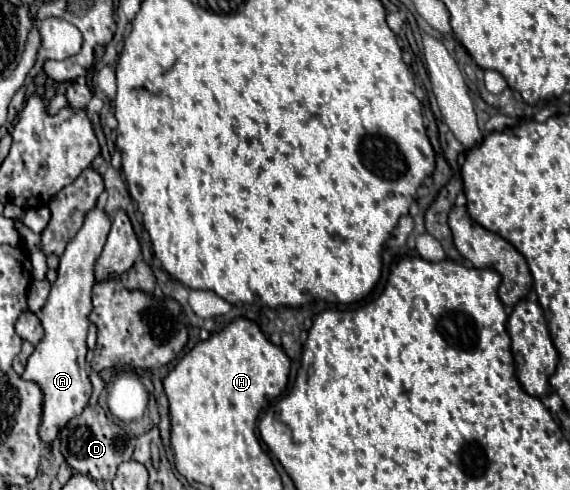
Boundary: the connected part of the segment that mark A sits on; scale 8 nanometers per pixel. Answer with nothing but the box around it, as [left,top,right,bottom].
[22,207,110,449]

